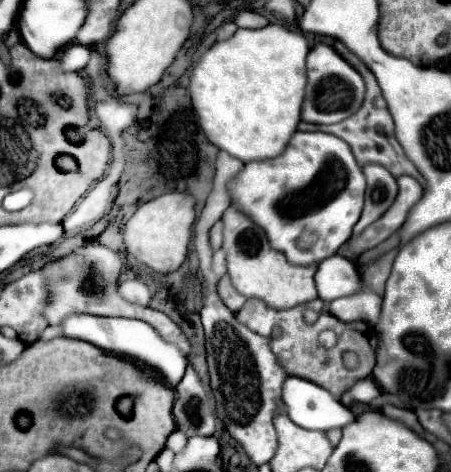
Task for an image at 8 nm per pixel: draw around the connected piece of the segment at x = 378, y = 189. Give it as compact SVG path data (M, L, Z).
M379 164L363 166L367 176L367 192L365 192L365 208L359 222L353 228L353 236L361 234L369 224L379 220L387 208L397 198L397 180Z

